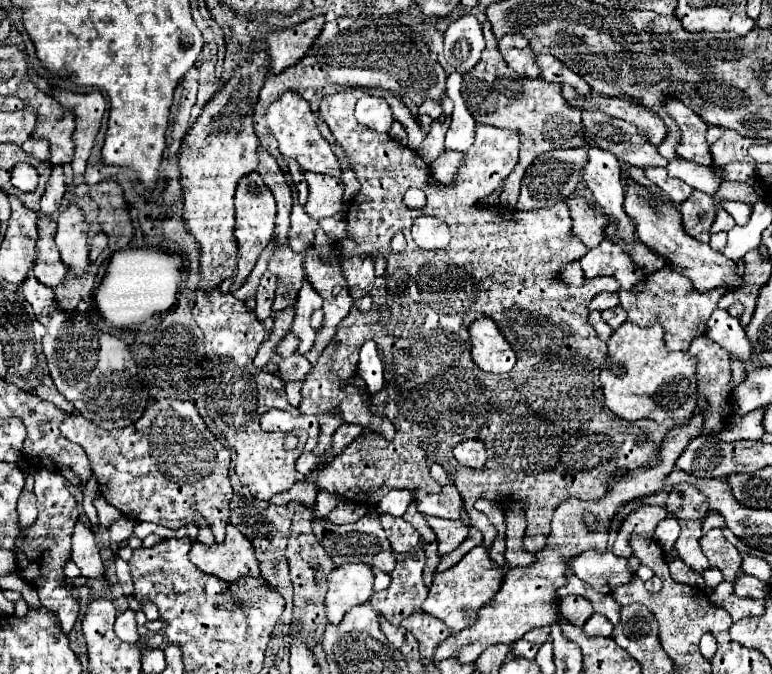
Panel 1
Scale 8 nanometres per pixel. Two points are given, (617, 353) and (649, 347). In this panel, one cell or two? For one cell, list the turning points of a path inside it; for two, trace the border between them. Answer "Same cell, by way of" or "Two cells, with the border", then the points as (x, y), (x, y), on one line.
Same cell, by way of (633, 349)

